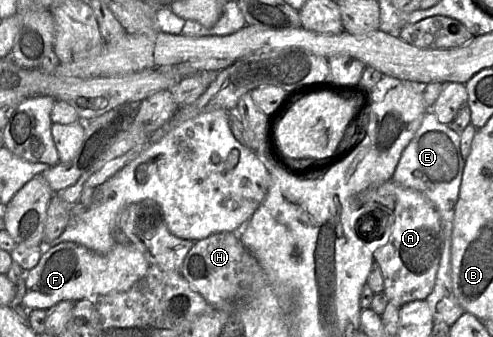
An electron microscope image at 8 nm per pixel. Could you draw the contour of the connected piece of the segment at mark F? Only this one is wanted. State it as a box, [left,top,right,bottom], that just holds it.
[22,241,149,310]

